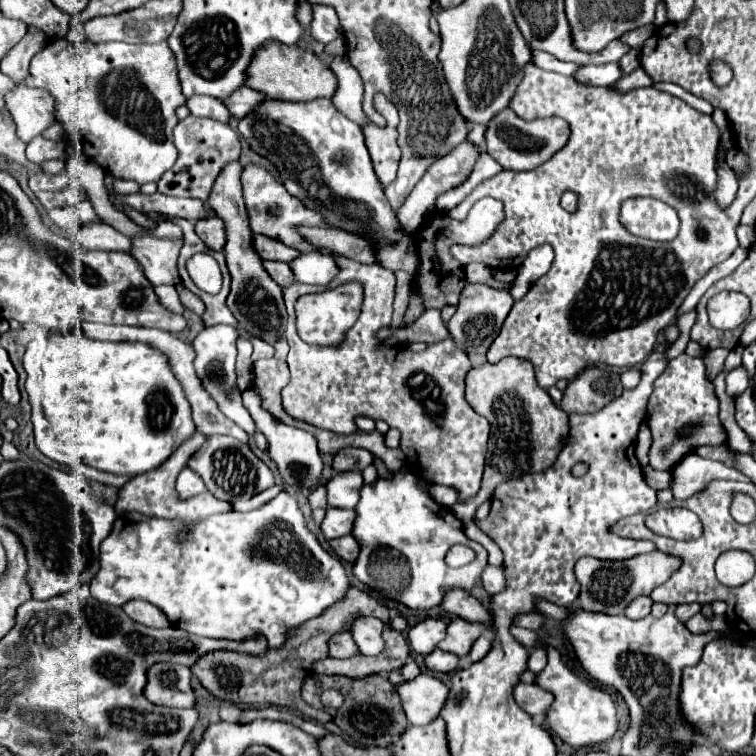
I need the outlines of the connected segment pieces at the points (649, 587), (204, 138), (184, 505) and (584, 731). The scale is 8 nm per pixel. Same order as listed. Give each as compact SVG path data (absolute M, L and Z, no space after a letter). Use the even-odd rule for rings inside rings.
M660 550L640 554L628 560L598 560L598 558L580 558L576 562L576 578L582 586L578 602L582 610L604 612L604 614L620 614L624 608L638 596L650 596L650 592L664 584L678 568L680 558L672 554L664 554Z
M190 114L186 120L180 120L174 128L174 146L178 148L178 160L158 180L158 192L166 196L188 196L208 200L208 192L212 190L214 180L224 168L224 164L240 158L238 134L230 128L230 124L214 118L200 118Z
M194 432L192 438L188 438L186 442L180 444L180 448L166 460L162 462L156 470L150 470L146 474L140 474L136 478L132 478L126 486L120 488L120 494L118 494L118 502L116 502L116 512L122 514L122 512L138 512L138 514L144 514L144 516L154 516L154 518L182 518L182 520L200 520L200 518L208 518L210 514L216 514L216 512L228 512L232 510L232 506L228 502L222 502L215 498L210 492L205 492L198 496L180 500L176 490L174 490L174 480L176 476L180 474L182 468L186 468L186 462L188 458L204 444L206 436L202 432Z
M548 648L548 664L538 674L536 684L546 688L554 694L554 702L546 714L546 726L558 734L566 744L574 748L600 744L610 740L618 730L618 718L616 718L616 706L612 702L612 696L604 692L602 688L592 686L590 682L578 678L560 658L560 652L554 648Z

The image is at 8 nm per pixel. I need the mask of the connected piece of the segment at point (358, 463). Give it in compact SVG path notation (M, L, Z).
M342 448L334 454L334 464L332 468L336 472L344 472L344 470L364 470L368 464L374 462L374 456L364 450L364 448Z

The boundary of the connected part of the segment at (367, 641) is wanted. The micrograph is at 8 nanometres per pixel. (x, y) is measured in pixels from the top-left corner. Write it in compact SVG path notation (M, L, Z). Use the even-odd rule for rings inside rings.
M358 618L356 620L356 626L352 626L352 636L362 654L376 656L384 650L382 630L384 630L384 624L376 618Z

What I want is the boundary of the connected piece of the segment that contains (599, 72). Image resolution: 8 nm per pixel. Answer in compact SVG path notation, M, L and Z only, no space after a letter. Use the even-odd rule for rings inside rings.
M616 62L602 66L582 66L574 78L588 86L614 86L622 78L622 70Z

